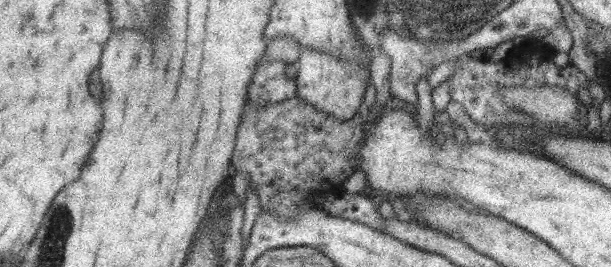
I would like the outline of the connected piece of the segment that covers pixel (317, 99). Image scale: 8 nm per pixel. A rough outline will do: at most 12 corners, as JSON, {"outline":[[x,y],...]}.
{"outline":[[305,48],[299,97],[339,121],[358,115],[369,68]]}

